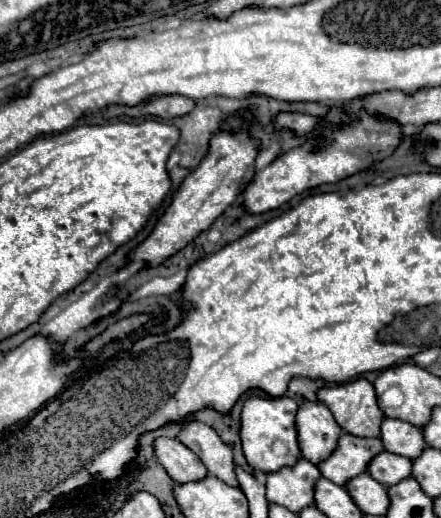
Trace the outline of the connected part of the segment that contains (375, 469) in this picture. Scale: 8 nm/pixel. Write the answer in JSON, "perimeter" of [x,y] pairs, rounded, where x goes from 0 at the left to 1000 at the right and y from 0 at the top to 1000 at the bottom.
{"perimeter":[[[864,873],[837,892],[837,915],[868,938],[896,938],[937,919],[937,888],[887,873]]]}

